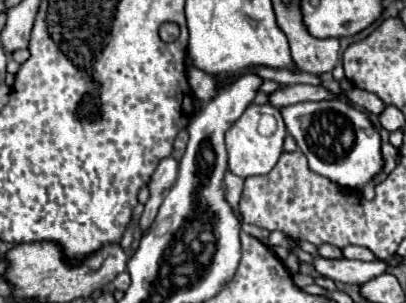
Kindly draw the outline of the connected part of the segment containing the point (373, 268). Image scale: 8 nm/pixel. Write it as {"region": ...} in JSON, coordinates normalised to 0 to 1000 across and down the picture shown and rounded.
{"region":[[[776,845],[771,884],[791,904],[805,911],[825,931],[850,931],[850,937],[899,937],[914,917],[943,904],[953,891],[953,871],[943,858],[924,865],[889,865],[889,858],[810,858],[796,845]]]}

